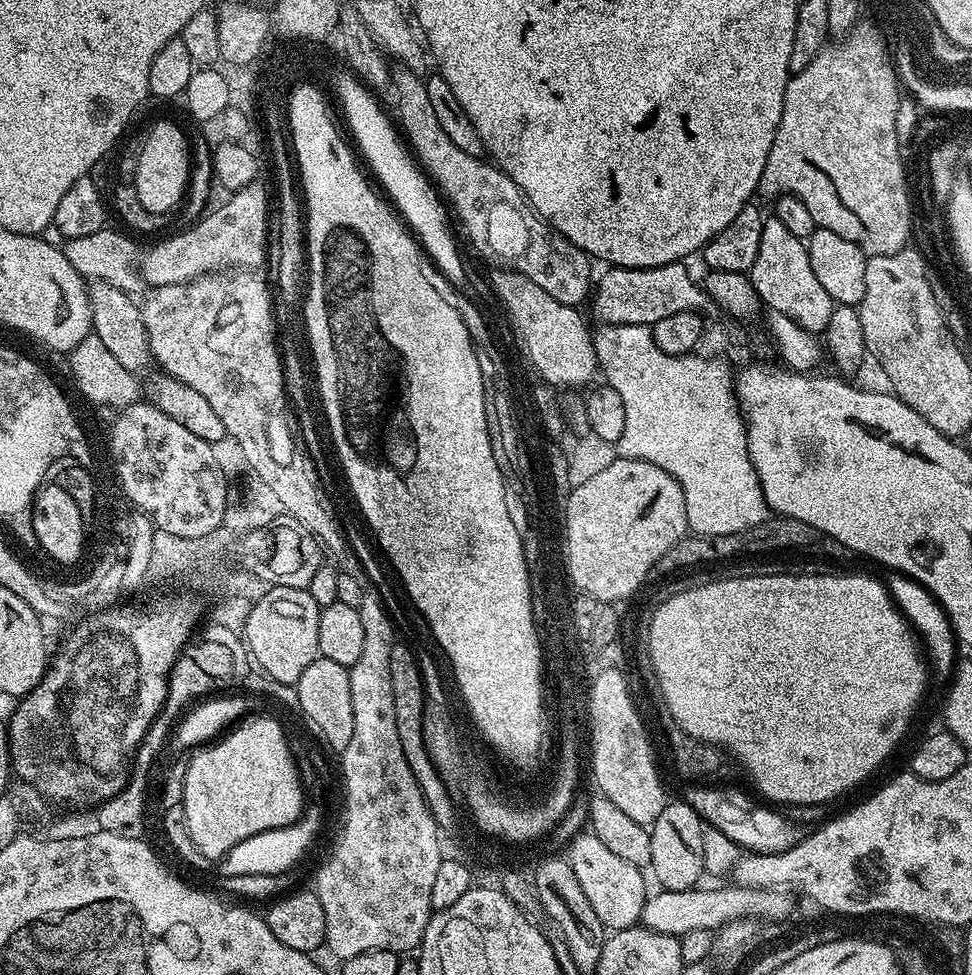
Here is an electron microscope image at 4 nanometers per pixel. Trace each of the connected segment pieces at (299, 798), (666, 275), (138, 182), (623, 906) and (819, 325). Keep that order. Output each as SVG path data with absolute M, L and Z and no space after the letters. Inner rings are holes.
M258 715L237 723L223 738L201 747L189 759L188 767L184 769L184 821L194 846L198 846L202 854L206 854L209 862L219 861L232 847L238 845L238 842L243 842L252 835L295 823L301 819L306 807L306 792L301 787L300 775L288 748L283 726L280 725L279 719L272 717L271 720L268 716Z
M684 262L658 266L657 268L613 268L599 273L594 284L594 295L590 305L604 324L647 324L662 322L673 314L683 312L703 313L710 304L707 292L688 273L689 265Z
M160 120L144 136L144 145L138 148L134 185L142 206L148 211L171 213L171 208L190 188L189 137L176 124Z
M584 830L581 836L573 838L566 851L566 859L605 929L635 928L640 924L640 915L650 895L650 888L644 885L645 873L641 868L617 858L591 830Z
M775 218L765 219L762 226L761 245L750 277L759 296L759 303L765 309L786 314L786 318L794 318L794 322L798 322L798 326L808 332L820 334L828 327L834 301L814 275L810 266L808 245L805 241L794 238L794 234L790 234L790 230L786 230L786 226L782 226L782 222Z

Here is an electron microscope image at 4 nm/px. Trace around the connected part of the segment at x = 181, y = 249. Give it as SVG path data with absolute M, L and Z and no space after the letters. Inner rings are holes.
M257 182L239 188L227 197L225 204L220 204L209 216L204 216L193 228L180 232L177 236L168 236L160 240L148 253L143 253L139 261L139 271L143 283L152 288L161 288L171 284L189 284L200 276L220 274L225 270L256 270L264 260L264 247L268 244L268 192Z

